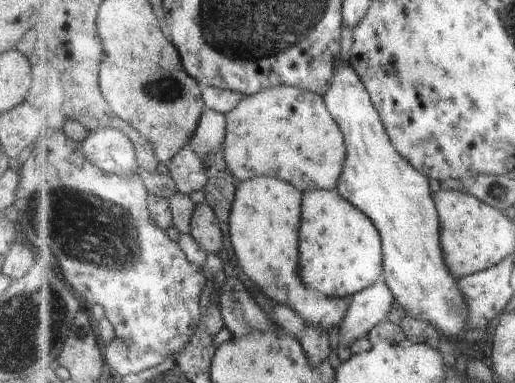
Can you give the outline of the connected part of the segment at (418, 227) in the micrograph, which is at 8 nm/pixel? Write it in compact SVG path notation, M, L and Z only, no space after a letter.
M337 57L336 77L333 79L333 87L323 97L331 115L339 123L345 143L347 143L347 165L345 173L337 185L339 193L348 201L359 207L376 223L384 241L384 275L386 283L393 291L396 302L405 307L412 317L425 319L446 335L463 335L465 325L469 320L469 305L465 295L461 293L460 281L453 277L445 263L444 246L442 245L442 233L440 210L431 191L429 177L416 169L407 158L396 149L396 143L392 141L388 127L385 126L381 113L373 102L372 94L365 85L364 78L357 73L351 61L343 57Z

